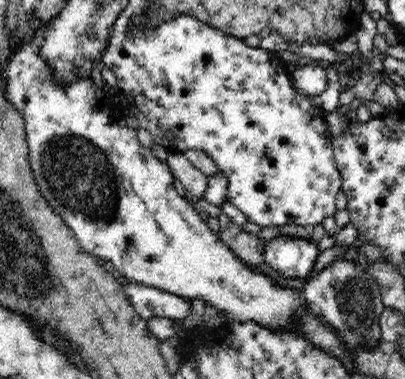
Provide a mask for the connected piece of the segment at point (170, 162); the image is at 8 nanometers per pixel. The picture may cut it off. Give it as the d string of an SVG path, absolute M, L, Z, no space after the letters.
M169 152L165 162L170 167L171 174L180 180L190 197L201 200L205 196L204 190L206 190L208 178L202 174L202 171L198 171L182 153Z

